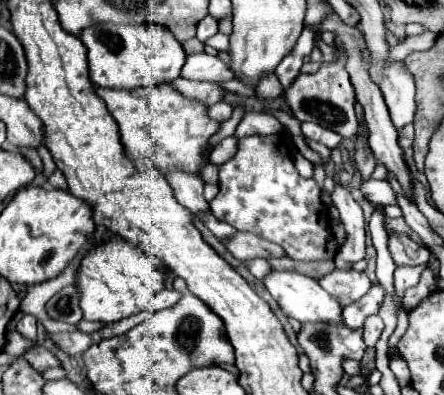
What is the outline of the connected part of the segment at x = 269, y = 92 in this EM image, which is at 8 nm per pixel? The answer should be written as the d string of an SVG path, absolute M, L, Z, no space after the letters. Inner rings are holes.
M270 72L270 76L262 76L262 80L256 86L256 94L266 100L278 98L280 92L282 92L282 84L278 84L278 76L274 72Z

